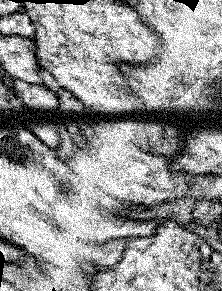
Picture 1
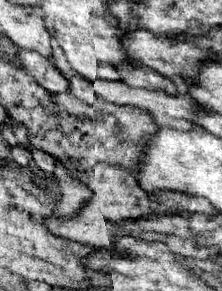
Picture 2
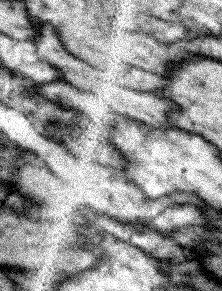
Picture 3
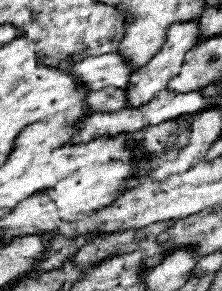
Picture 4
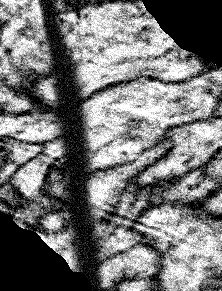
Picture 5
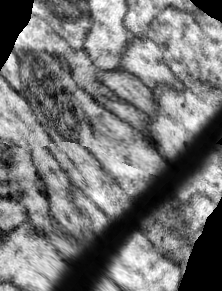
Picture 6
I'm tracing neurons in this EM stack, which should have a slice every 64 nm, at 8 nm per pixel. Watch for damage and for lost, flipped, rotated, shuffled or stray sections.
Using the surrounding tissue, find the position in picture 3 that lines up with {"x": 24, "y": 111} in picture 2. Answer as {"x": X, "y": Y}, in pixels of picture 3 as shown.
{"x": 16, "y": 103}

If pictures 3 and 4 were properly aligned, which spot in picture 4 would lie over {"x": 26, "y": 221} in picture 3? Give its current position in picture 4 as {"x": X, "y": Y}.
{"x": 197, "y": 221}

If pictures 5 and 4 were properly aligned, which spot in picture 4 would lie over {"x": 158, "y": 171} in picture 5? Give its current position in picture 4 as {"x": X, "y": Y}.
{"x": 84, "y": 237}

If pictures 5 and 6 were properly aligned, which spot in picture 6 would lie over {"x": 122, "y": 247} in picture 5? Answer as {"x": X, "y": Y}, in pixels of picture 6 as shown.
{"x": 60, "y": 218}

